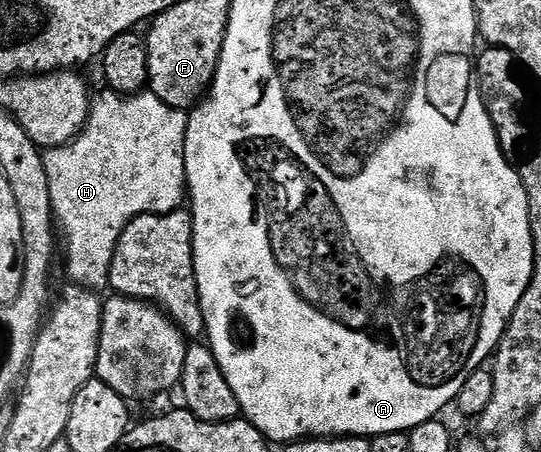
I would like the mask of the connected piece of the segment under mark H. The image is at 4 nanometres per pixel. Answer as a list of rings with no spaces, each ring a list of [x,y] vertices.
[[[102,88],[93,95],[84,129],[66,145],[51,146],[43,153],[54,220],[61,241],[66,241],[66,274],[70,277],[67,279],[73,285],[105,291],[110,285],[110,261],[126,225],[141,214],[167,214],[183,205],[188,194],[184,164],[187,117],[187,111],[164,104],[155,94],[127,96]]]

